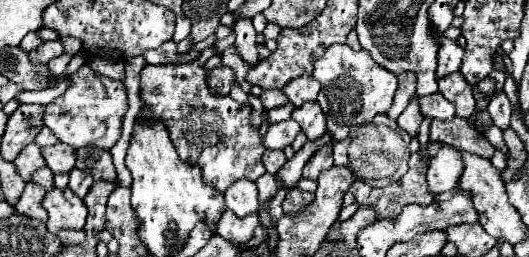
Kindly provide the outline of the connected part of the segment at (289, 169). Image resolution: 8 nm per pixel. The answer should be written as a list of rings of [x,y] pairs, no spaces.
[[[325,134],[319,142],[307,142],[307,144],[303,146],[303,150],[295,152],[295,156],[285,162],[283,170],[279,170],[279,174],[277,174],[279,182],[283,182],[287,188],[295,188],[297,182],[301,180],[301,170],[303,170],[305,162],[313,156],[313,152],[315,152],[317,148],[321,148],[321,146],[327,144],[327,142],[331,142],[331,134]]]

